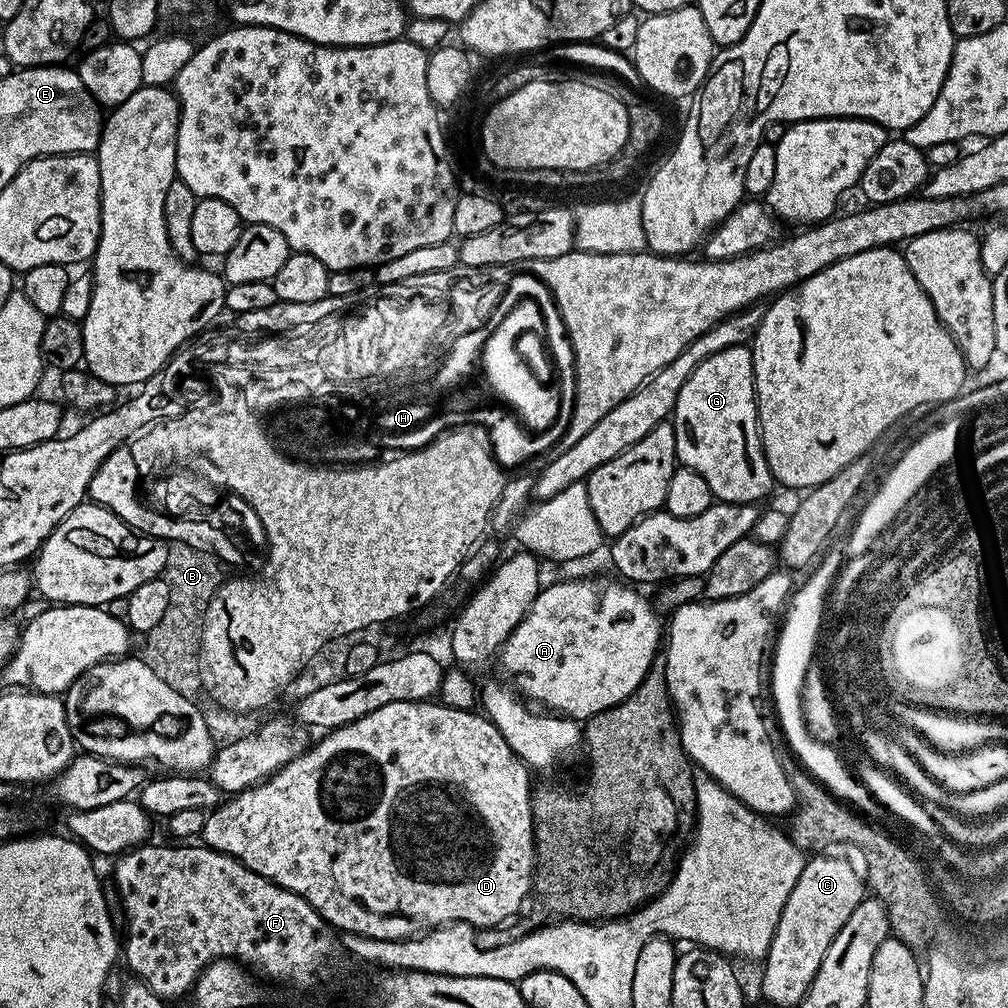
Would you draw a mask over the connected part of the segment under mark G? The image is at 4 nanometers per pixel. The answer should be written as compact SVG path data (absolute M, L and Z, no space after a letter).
M739 344L718 354L710 354L686 378L682 390L678 390L678 402L670 423L676 435L676 458L683 467L694 470L706 478L713 497L717 501L732 504L759 505L774 489L772 471L764 457L764 443L760 440L760 421L756 414L756 383L752 365L751 347Z

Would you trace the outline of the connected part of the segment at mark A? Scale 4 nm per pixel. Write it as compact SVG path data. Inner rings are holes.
M560 580L549 588L541 587L530 610L498 653L501 666L516 676L515 687L525 701L577 722L587 722L594 714L625 700L644 681L662 648L662 620L660 624L647 598L639 596L635 587L617 583L600 589L592 580Z

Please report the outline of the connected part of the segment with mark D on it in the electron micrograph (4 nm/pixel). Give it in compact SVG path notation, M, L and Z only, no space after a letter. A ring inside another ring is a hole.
M392 701L321 736L324 737L317 744L315 741L307 752L282 766L261 784L253 784L242 792L229 795L219 808L211 809L205 818L203 843L216 852L224 852L235 860L241 860L247 868L254 870L254 874L298 894L316 908L316 913L323 920L341 933L353 932L379 940L410 940L445 924L471 924L473 928L480 929L512 920L511 916L533 891L536 854L531 804L534 784L528 781L528 765L516 755L487 716L476 710L451 708L443 702Z

